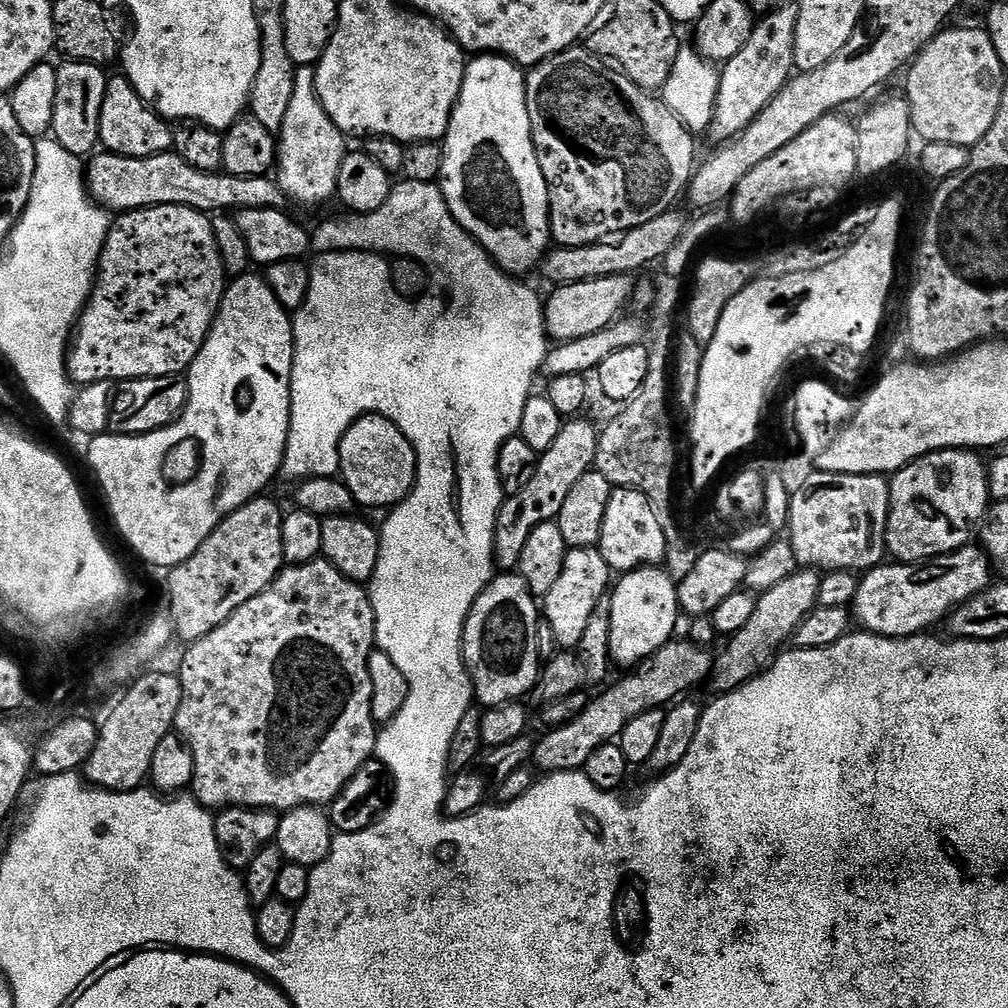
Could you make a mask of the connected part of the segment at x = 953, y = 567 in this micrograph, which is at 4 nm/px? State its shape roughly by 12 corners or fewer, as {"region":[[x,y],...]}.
{"region":[[983,547],[881,562],[850,608],[875,636],[918,636],[994,580]]}

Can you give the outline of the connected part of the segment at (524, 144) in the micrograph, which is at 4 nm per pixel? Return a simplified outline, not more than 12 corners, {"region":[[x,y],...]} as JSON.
{"region":[[467,61],[438,181],[509,274],[550,248],[526,72]]}

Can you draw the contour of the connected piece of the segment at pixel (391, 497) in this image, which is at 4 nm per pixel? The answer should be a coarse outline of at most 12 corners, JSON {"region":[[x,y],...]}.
{"region":[[394,422],[343,429],[339,475],[361,509],[391,509],[416,484]]}

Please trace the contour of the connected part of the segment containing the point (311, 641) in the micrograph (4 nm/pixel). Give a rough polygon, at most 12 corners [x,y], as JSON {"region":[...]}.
{"region":[[285,567],[178,669],[203,808],[373,759],[369,589]]}

